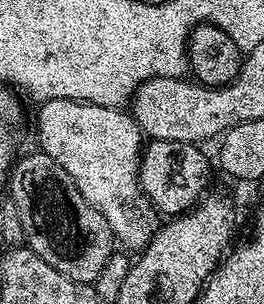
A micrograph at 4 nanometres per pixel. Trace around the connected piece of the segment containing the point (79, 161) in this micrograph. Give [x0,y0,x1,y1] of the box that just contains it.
[37,98,160,252]

